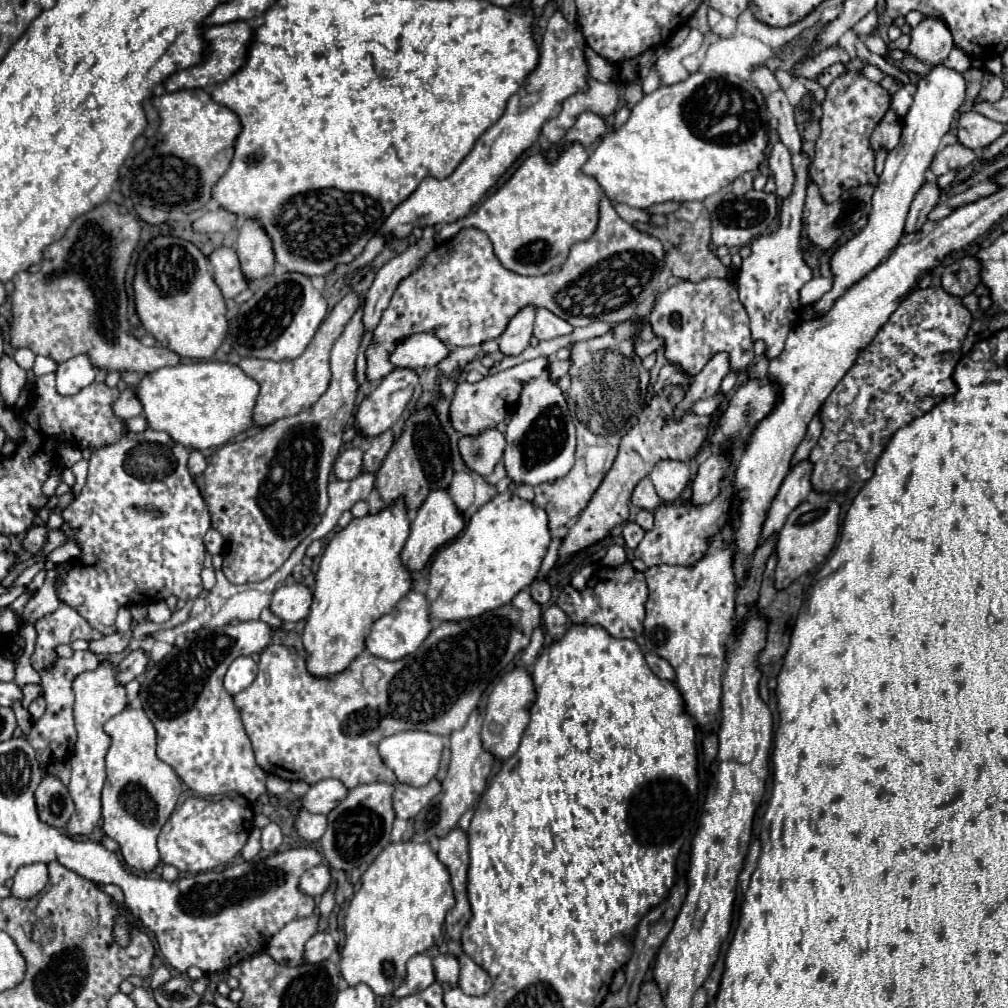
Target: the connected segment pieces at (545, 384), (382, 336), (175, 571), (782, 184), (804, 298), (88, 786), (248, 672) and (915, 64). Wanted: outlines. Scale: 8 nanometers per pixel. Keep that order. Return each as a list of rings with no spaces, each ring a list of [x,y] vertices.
[[[548,369],[524,385],[506,431],[504,469],[514,485],[540,485],[564,477],[574,465],[576,429],[568,413],[564,393],[548,379]]]
[[[608,197],[600,201],[600,221],[596,233],[590,241],[576,243],[570,249],[570,255],[558,273],[538,277],[524,277],[512,273],[500,265],[492,251],[492,243],[484,231],[472,227],[460,229],[450,239],[450,245],[448,241],[440,243],[432,253],[428,253],[428,257],[424,257],[422,265],[414,273],[404,277],[404,281],[400,281],[400,285],[396,287],[392,301],[384,309],[382,319],[374,329],[372,341],[366,349],[366,379],[370,383],[378,383],[382,377],[386,377],[394,369],[394,365],[390,363],[392,349],[396,349],[396,345],[412,333],[434,333],[438,339],[454,347],[480,345],[484,341],[500,337],[508,325],[508,319],[512,319],[526,305],[544,307],[554,315],[566,319],[572,327],[586,327],[592,321],[604,321],[608,325],[622,323],[634,315],[636,307],[646,297],[656,293],[660,267],[664,267],[664,249],[660,239],[638,231],[632,223],[620,219]]]
[[[146,429],[144,433],[126,433],[118,443],[100,447],[90,457],[88,481],[76,501],[64,509],[64,527],[70,539],[76,539],[82,553],[70,563],[70,571],[60,575],[64,581],[56,589],[58,599],[72,605],[94,629],[102,635],[116,633],[116,613],[120,607],[134,603],[154,603],[164,601],[170,595],[178,599],[192,601],[202,589],[200,571],[204,567],[204,533],[210,529],[208,507],[188,473],[188,449],[164,431]]]
[[[784,143],[772,145],[772,151],[768,155],[768,165],[776,181],[776,195],[788,197],[794,185],[794,171],[792,171],[792,161],[790,161],[790,151]]]
[[[816,277],[812,281],[808,281],[802,291],[800,291],[800,303],[802,305],[812,305],[816,303],[824,293],[828,293],[832,289],[832,279],[828,277]]]
[[[100,663],[96,671],[86,671],[74,679],[72,685],[76,693],[74,719],[78,729],[78,741],[72,755],[72,777],[68,783],[72,801],[76,805],[66,831],[70,835],[90,835],[100,821],[100,793],[106,781],[104,757],[110,747],[110,737],[104,733],[104,723],[126,709],[126,689],[116,683],[116,669],[110,663]]]
[[[238,657],[232,661],[232,665],[228,667],[228,673],[224,677],[224,687],[230,695],[236,695],[240,691],[244,691],[256,677],[258,665],[254,663],[252,657]]]
[[[906,55],[906,59],[902,61],[902,67],[906,69],[906,71],[912,71],[912,73],[918,73],[920,77],[924,77],[924,73],[928,73],[928,65],[924,65],[924,63],[920,63],[918,59],[914,59],[912,55]]]

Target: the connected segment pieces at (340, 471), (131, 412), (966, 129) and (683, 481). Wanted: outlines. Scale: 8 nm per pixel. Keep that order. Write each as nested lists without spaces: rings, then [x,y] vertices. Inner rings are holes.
[[[346,449],[334,465],[334,473],[338,479],[350,481],[360,475],[360,465],[362,465],[362,451],[360,449]]]
[[[128,385],[120,399],[114,403],[114,411],[116,411],[116,417],[120,419],[130,419],[130,417],[138,417],[142,413],[142,405],[140,405],[140,399],[136,395],[136,385]]]
[[[976,111],[960,115],[958,141],[968,149],[984,149],[1006,131],[1006,125],[992,121]]]
[[[658,461],[650,473],[650,479],[656,487],[656,493],[662,501],[674,503],[680,499],[684,487],[690,481],[690,469],[682,461]]]

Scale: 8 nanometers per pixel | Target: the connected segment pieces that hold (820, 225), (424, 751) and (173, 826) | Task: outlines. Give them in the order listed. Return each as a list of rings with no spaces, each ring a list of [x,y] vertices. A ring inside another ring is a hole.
[[[814,183],[808,185],[806,191],[806,203],[802,213],[802,241],[800,249],[814,249],[816,253],[826,253],[838,239],[842,239],[854,223],[862,219],[862,215],[870,215],[872,209],[872,193],[876,191],[876,185],[858,185],[846,189],[834,203],[826,203]]]
[[[404,731],[380,741],[380,757],[394,771],[398,783],[424,787],[438,773],[442,747],[444,747],[444,739],[440,735],[432,735],[426,731]]]
[[[226,795],[218,801],[188,797],[174,809],[158,835],[160,861],[176,867],[182,873],[202,873],[226,865],[246,845],[248,833],[254,827],[254,809],[242,795]]]

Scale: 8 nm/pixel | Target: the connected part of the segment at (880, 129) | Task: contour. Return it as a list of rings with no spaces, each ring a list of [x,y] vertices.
[[[888,109],[886,115],[882,117],[882,121],[876,125],[876,129],[872,133],[874,151],[878,151],[878,149],[892,151],[900,141],[900,129],[902,129],[900,119],[896,117],[896,113],[892,109]]]

